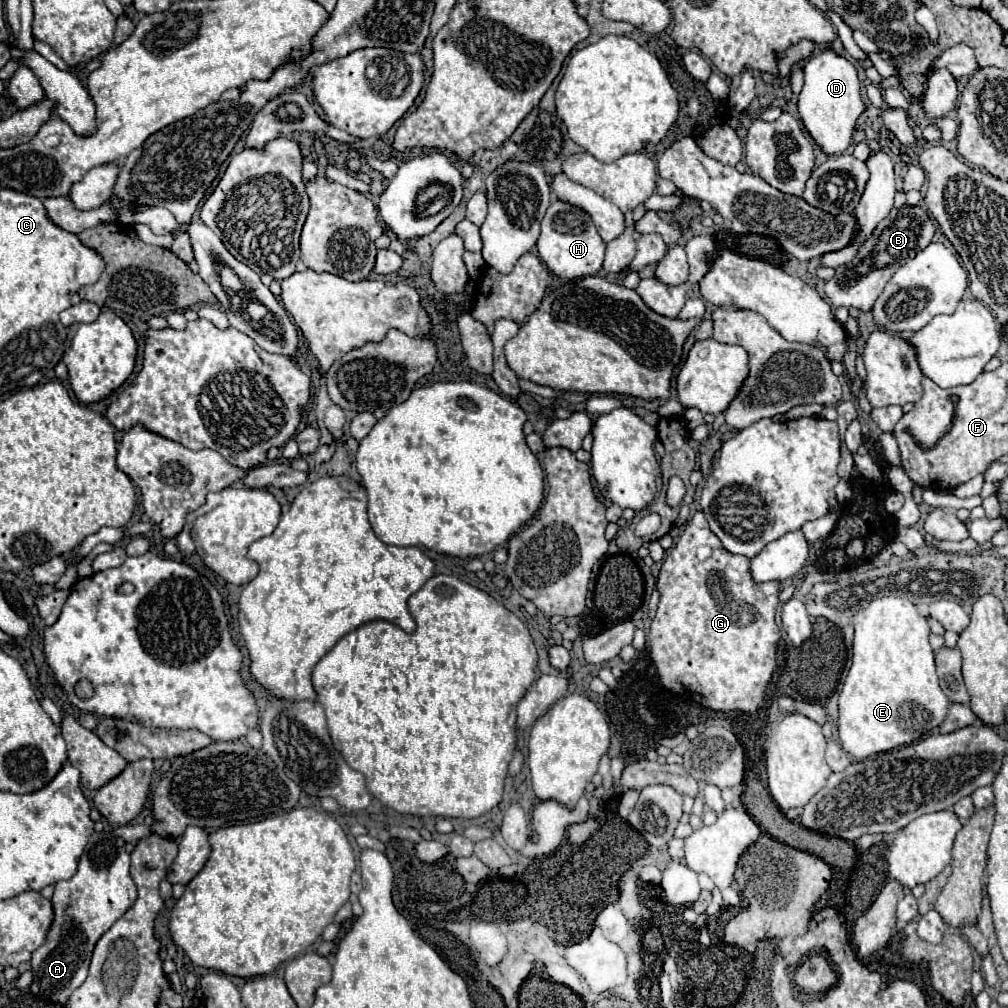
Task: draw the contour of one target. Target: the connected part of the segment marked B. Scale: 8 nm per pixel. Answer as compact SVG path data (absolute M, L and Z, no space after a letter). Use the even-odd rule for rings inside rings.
M901 206L893 208L889 216L879 222L879 226L873 230L871 238L859 248L859 254L853 258L851 266L839 266L835 272L835 278L831 278L825 284L825 294L831 298L833 306L845 306L845 308L857 308L857 310L871 310L875 300L881 296L885 284L893 278L893 274L911 258L915 258L917 252L921 252L925 246L931 244L935 236L935 224L931 222L927 210L923 206Z

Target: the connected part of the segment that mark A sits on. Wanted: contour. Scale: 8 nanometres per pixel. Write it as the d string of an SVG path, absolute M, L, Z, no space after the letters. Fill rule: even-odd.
M109 832L93 834L79 860L79 870L73 878L57 882L51 898L55 918L47 942L33 952L33 984L31 992L51 1002L67 1004L71 992L87 978L91 952L103 932L107 932L135 902L137 888L129 874L131 858L125 850L125 840L109 836Z

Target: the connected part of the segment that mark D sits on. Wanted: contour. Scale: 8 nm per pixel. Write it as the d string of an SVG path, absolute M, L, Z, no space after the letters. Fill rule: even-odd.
M825 50L819 56L811 56L803 72L805 86L799 94L799 116L823 154L843 154L851 146L851 134L855 130L857 118L865 110L857 70L847 58L837 56L833 50Z

